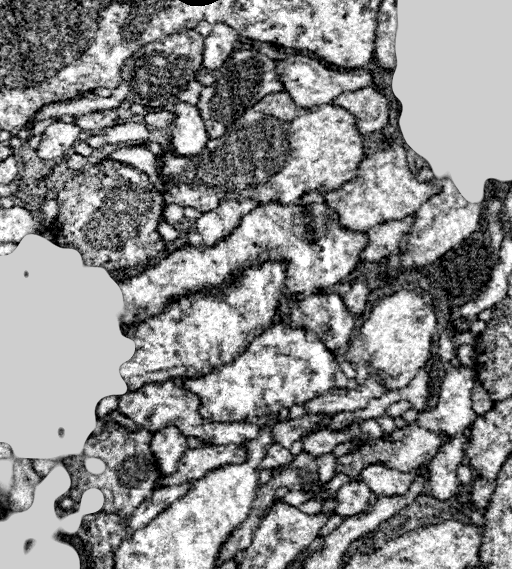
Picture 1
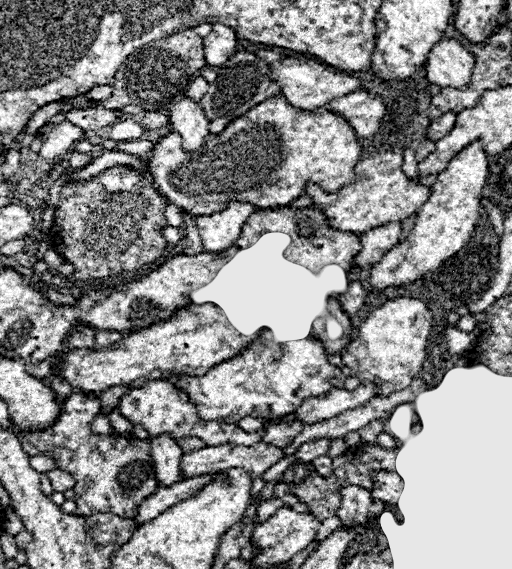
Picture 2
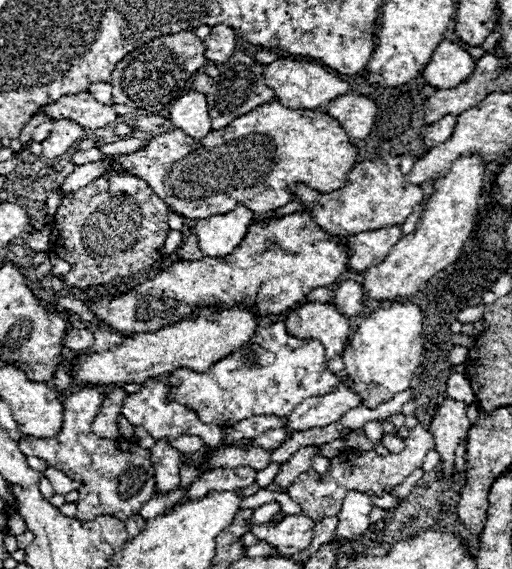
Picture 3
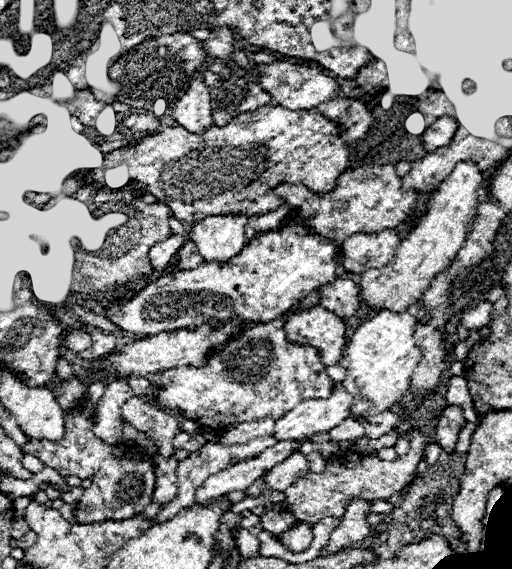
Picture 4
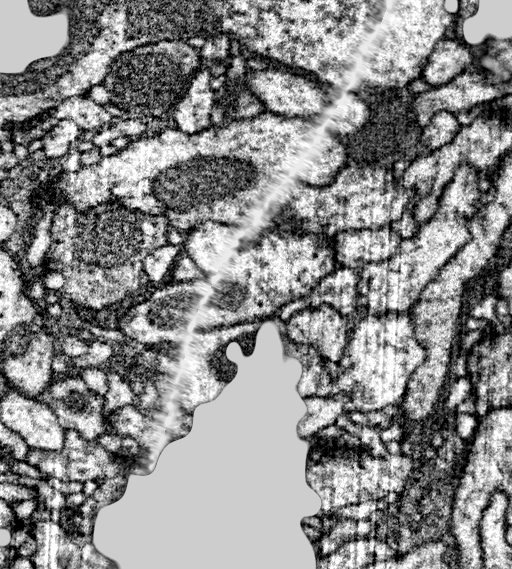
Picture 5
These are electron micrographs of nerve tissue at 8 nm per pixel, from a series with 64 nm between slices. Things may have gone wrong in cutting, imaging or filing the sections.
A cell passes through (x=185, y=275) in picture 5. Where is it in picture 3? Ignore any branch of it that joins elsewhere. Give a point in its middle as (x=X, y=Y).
(x=191, y=251)

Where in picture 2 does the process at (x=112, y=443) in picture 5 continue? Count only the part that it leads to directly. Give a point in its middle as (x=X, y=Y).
(x=101, y=425)

